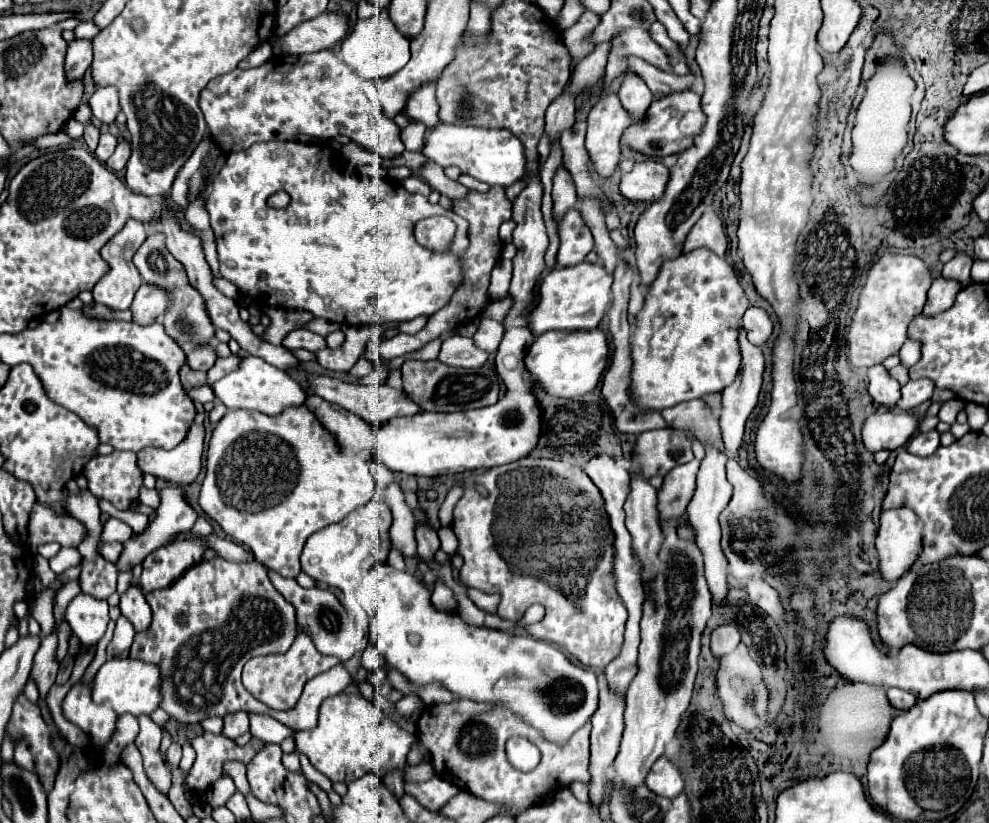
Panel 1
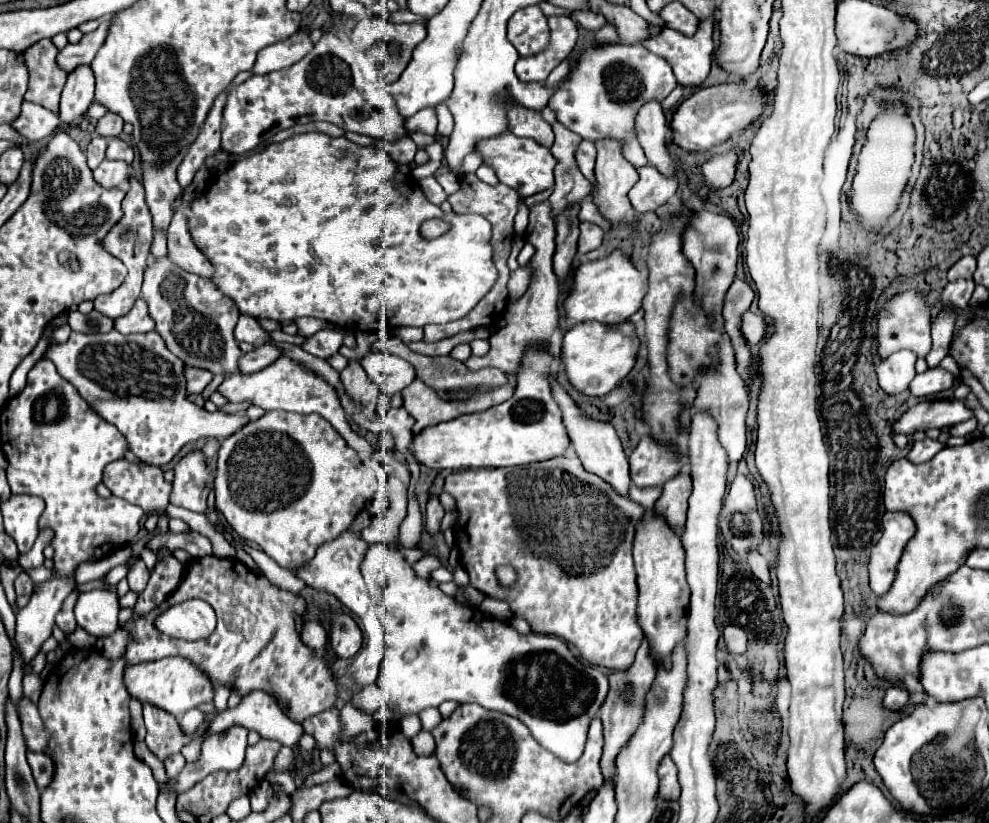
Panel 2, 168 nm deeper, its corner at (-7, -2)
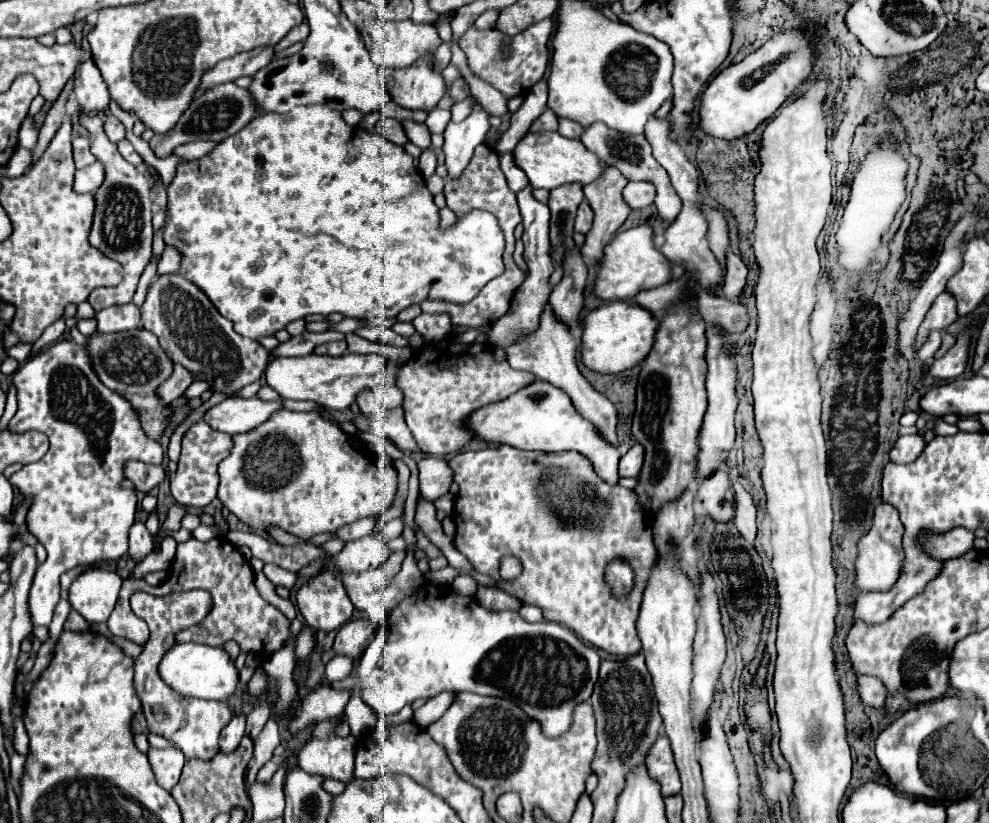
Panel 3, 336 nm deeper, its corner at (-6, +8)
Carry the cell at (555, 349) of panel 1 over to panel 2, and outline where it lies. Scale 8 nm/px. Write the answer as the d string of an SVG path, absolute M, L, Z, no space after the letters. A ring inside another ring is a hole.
M587 321L571 327L563 335L561 361L569 383L583 395L599 397L609 393L619 385L619 381L633 369L635 355L639 349L639 339L631 323L601 325L597 321Z

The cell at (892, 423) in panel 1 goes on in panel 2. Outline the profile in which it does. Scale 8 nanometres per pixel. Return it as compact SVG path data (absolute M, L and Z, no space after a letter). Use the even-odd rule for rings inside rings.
M949 399L949 401L921 401L913 407L909 407L907 413L901 415L901 419L897 419L893 423L893 435L907 435L911 437L917 431L927 431L931 427L943 429L943 427L951 427L957 425L965 419L973 417L971 409L965 407L965 401L957 401L957 399Z

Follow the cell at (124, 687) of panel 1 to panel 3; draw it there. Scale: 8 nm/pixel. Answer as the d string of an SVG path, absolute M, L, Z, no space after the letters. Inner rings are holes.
M198 643L174 645L160 661L160 677L184 697L200 699L228 699L236 693L240 681L234 659L228 655L224 647L210 647Z

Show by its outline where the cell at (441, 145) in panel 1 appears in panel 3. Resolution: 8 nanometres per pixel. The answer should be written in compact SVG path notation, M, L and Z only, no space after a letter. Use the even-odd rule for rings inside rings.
M546 131L544 133L528 133L516 145L514 157L516 157L516 165L528 175L530 185L534 189L552 191L566 183L588 185L588 183L596 181L604 171L604 163L592 151L588 151L580 139L566 139L556 131L554 133L546 133Z

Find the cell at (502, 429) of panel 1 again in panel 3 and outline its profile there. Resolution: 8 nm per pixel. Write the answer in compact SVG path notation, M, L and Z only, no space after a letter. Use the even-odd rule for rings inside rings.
M536 379L532 385L520 389L516 395L474 411L468 417L468 427L476 433L476 437L484 441L508 443L526 451L578 451L586 459L590 459L590 463L594 463L594 471L606 483L618 483L620 451L610 443L604 443L594 423L584 419L572 405L570 397L562 389L552 387L548 381Z

